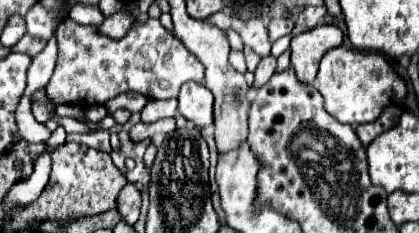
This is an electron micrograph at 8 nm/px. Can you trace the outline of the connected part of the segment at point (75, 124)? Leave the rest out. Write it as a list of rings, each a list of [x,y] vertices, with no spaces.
[[[55,112],[51,115],[51,119],[55,119],[58,121],[60,125],[65,128],[67,134],[70,133],[90,133],[91,130],[83,123],[80,123],[73,118],[70,117],[61,117],[57,115]]]

